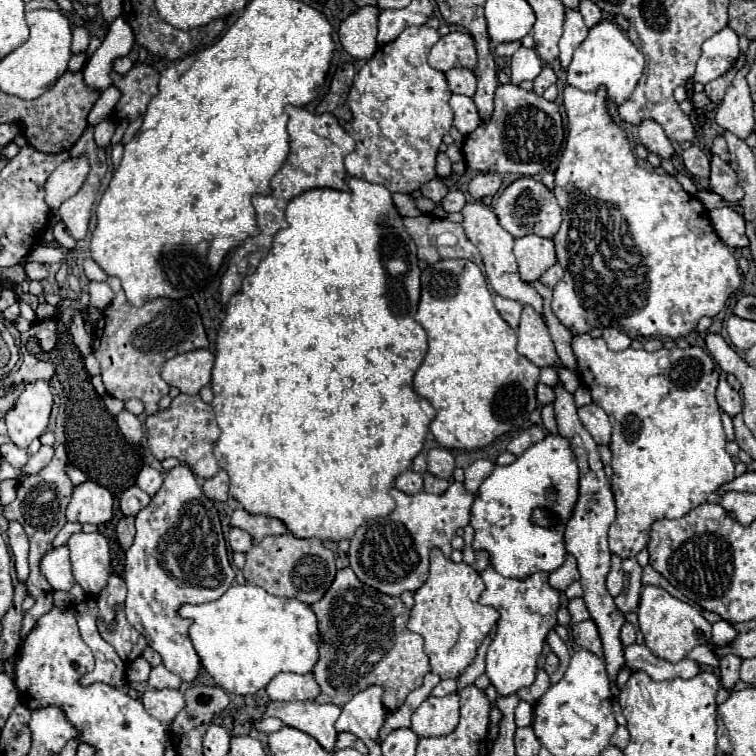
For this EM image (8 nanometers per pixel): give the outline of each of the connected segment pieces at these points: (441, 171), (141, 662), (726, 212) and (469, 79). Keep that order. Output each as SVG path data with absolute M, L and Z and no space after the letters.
M438 153L438 161L436 161L436 171L440 177L448 177L452 171L452 161L448 159L446 153Z
M138 657L138 659L134 659L130 665L128 665L128 669L126 669L126 679L128 679L128 683L144 683L146 679L148 679L148 675L150 675L150 665L148 665L148 661L144 659L144 657Z
M732 207L712 209L710 221L714 231L728 247L748 247L748 237L744 235L744 217Z
M464 67L450 69L446 73L446 79L448 79L448 85L450 85L452 93L474 97L474 93L476 93L476 77L474 77L474 73L470 69L464 69Z

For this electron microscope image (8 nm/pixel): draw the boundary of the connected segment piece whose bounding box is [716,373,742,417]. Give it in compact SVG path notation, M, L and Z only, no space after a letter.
M724 373L720 375L720 385L718 385L716 397L718 397L720 409L722 409L724 413L728 413L730 417L736 417L736 415L742 411L742 399L740 399L740 395L726 383L726 375L724 375Z

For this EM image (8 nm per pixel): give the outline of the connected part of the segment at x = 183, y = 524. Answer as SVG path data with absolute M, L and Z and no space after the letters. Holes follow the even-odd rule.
M178 465L168 471L162 487L136 515L136 537L126 551L124 579L128 587L128 621L160 653L166 669L180 675L186 683L194 681L200 673L200 659L188 637L188 621L178 617L176 611L184 603L206 603L222 597L234 581L234 571L228 563L218 511L202 493L188 465ZM160 547L170 547L170 559L164 557L166 551L160 551Z

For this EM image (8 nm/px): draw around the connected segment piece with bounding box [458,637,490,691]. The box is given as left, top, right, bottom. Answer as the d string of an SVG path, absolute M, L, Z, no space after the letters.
M486 637L486 641L478 647L476 659L474 659L472 665L460 675L460 679L458 679L458 691L462 691L464 687L472 685L472 683L484 673L484 661L486 661L486 649L488 649L488 645L490 645L490 637Z

